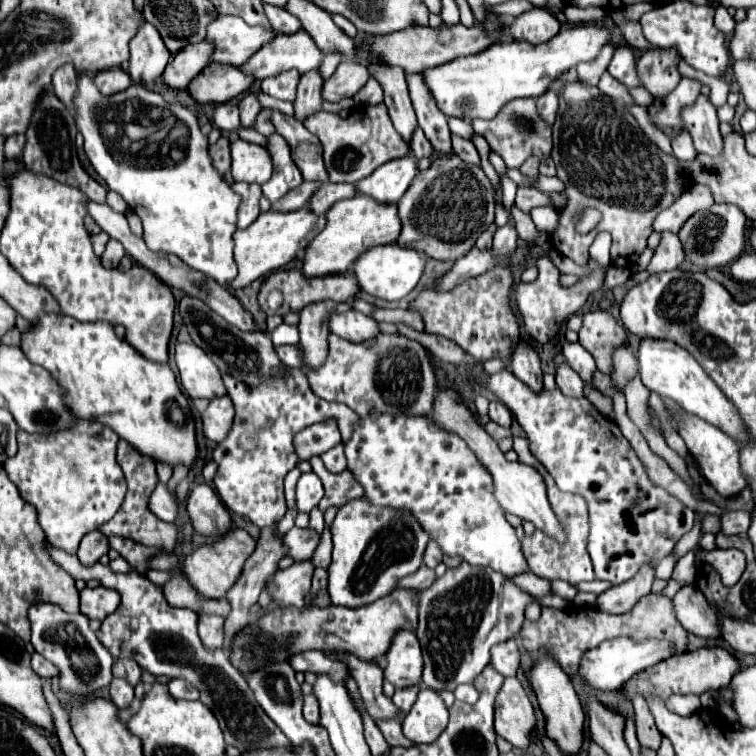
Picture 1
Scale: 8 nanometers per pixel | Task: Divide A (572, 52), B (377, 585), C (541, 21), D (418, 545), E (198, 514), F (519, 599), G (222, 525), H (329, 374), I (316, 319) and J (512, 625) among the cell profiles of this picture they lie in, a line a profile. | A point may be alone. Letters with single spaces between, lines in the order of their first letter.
A
B D
C
E G
F J
H
I

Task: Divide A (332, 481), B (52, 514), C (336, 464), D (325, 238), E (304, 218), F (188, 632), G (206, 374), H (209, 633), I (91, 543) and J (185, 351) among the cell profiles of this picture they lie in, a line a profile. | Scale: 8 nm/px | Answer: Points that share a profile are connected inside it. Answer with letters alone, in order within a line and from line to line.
A
B
C
D
E
F
G J
H
I

